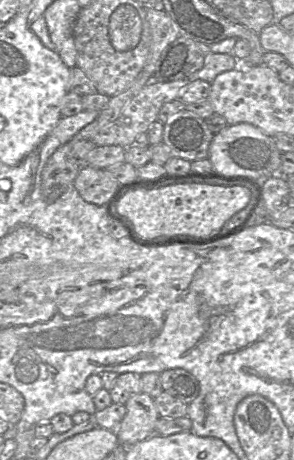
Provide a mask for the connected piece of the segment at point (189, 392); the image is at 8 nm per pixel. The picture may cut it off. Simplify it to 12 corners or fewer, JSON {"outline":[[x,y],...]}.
{"outline":[[184,368],[160,372],[164,391],[186,404],[199,382]]}

